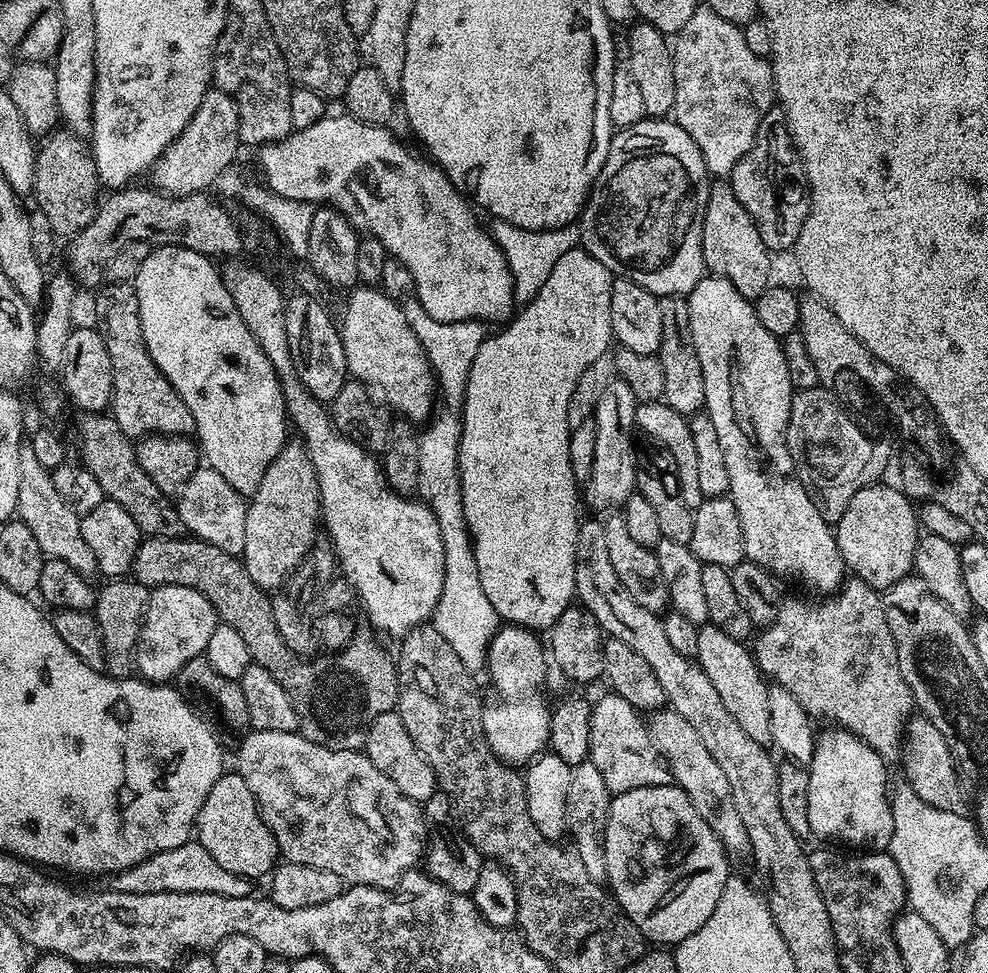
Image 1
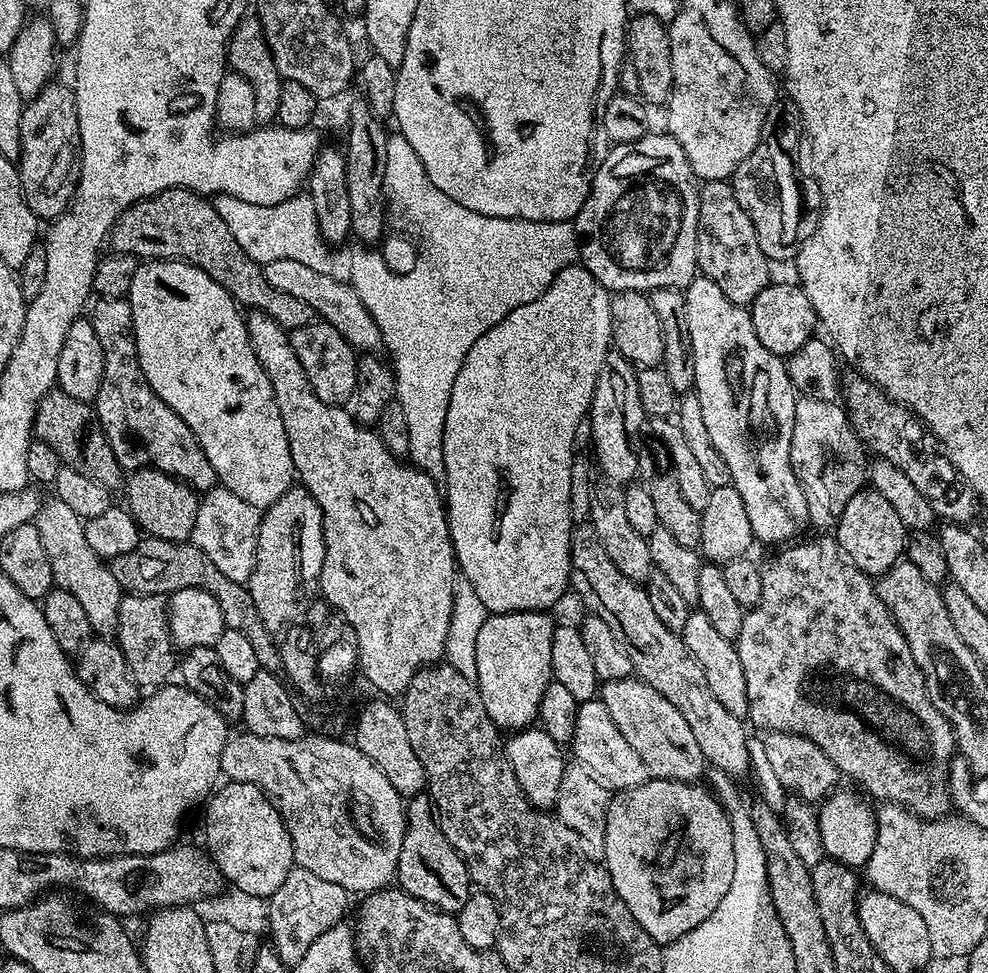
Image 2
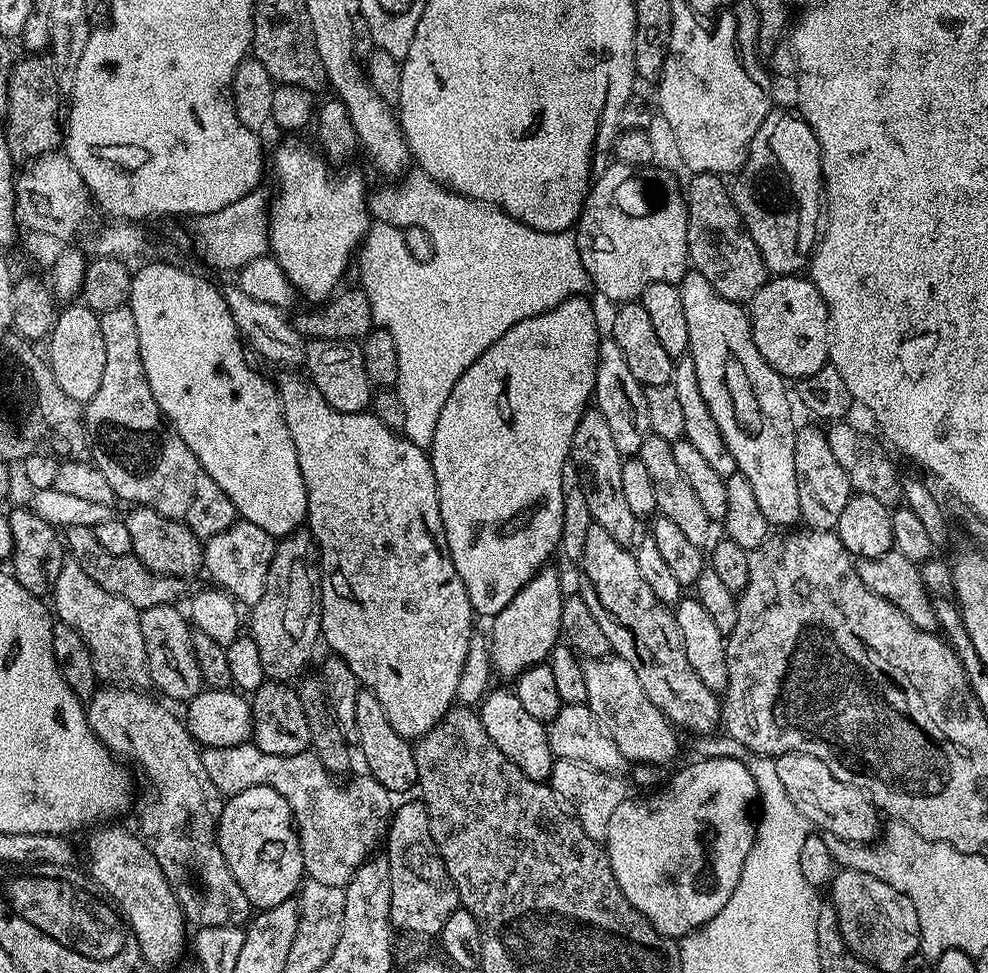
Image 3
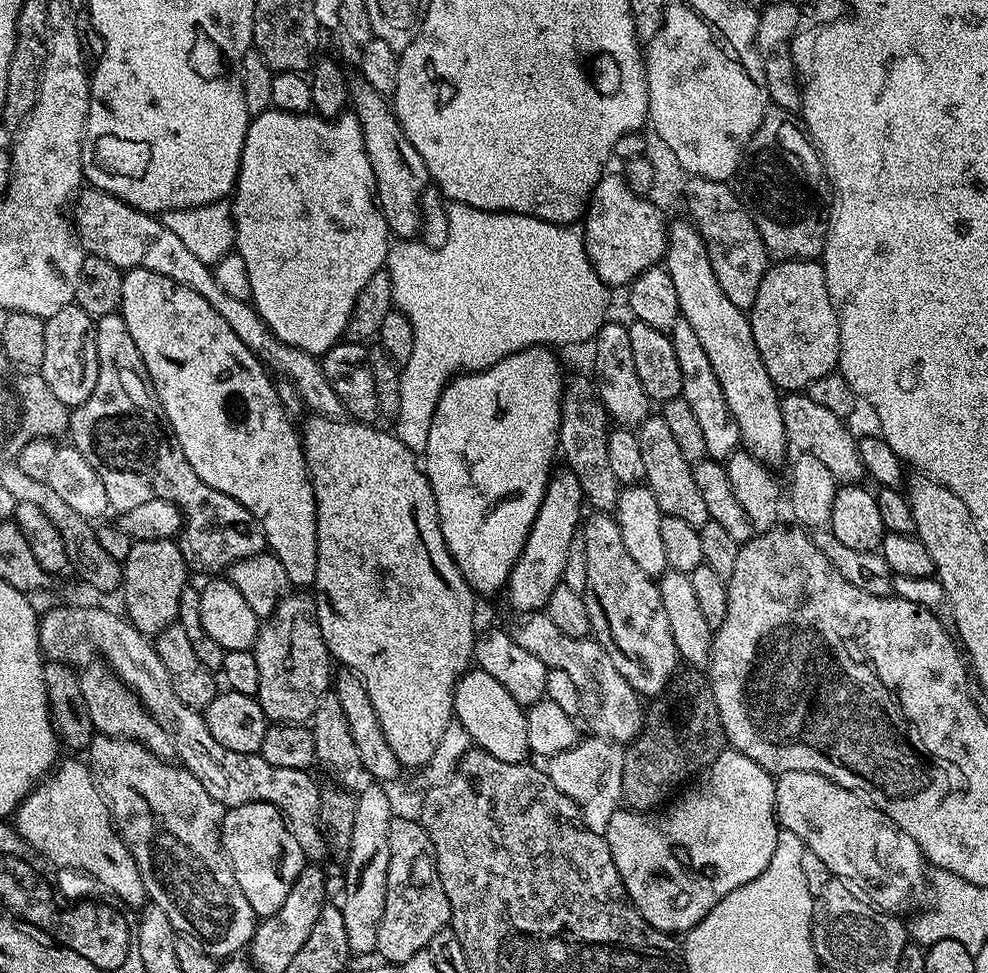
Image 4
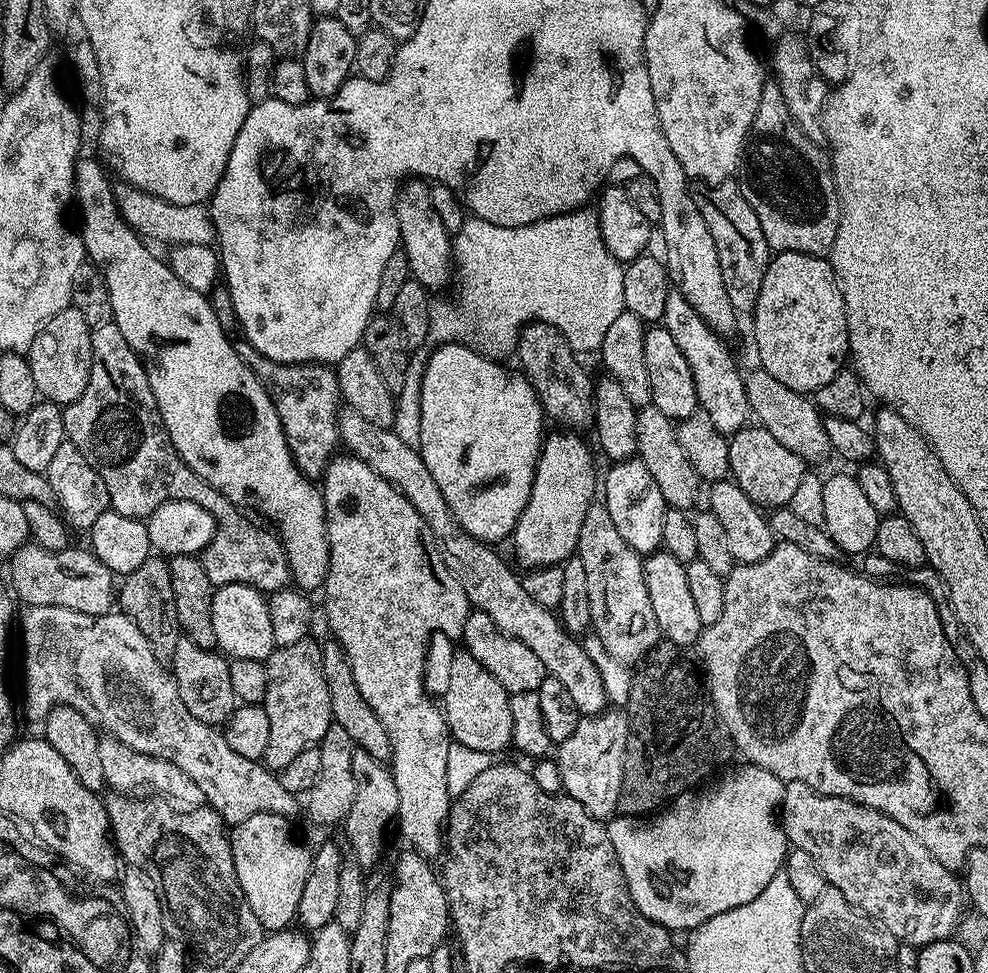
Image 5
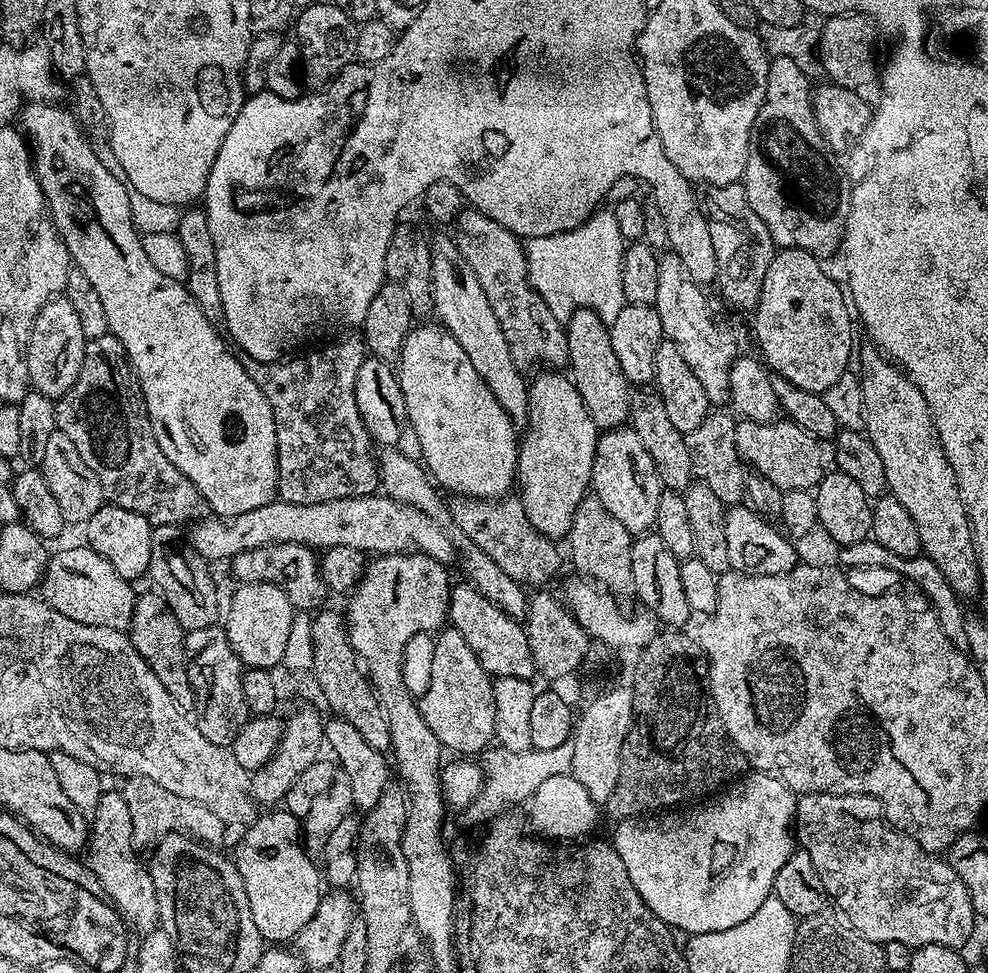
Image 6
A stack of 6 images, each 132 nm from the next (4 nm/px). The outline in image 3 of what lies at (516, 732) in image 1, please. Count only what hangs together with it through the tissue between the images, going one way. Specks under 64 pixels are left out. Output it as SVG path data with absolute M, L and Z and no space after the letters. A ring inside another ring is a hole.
M545 566L534 579L526 582L518 594L498 615L491 617L492 624L492 664L500 676L515 678L527 668L543 664L551 657L553 648L561 639L560 619L565 593L560 592L560 580L552 566Z

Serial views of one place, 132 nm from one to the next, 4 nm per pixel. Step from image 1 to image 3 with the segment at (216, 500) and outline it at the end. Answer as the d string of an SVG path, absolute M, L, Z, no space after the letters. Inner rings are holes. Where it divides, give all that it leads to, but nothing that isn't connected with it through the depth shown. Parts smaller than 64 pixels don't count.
M237 519L222 534L214 534L203 541L203 571L213 576L215 583L231 594L237 602L251 606L262 598L262 590L266 590L266 574L270 570L270 562L276 553L277 541L262 526L254 526L254 522Z

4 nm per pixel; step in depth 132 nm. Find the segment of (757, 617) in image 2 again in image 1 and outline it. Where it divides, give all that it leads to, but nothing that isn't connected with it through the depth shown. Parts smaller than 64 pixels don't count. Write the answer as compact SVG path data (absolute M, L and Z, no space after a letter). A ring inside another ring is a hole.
M855 578L845 579L839 592L829 595L820 605L808 600L785 599L778 610L778 618L755 637L756 665L773 684L780 684L798 702L809 716L825 716L845 732L853 732L859 740L868 743L885 762L899 757L906 725L914 712L914 701L906 678L898 666L898 650L894 634L886 622L881 593L866 582Z

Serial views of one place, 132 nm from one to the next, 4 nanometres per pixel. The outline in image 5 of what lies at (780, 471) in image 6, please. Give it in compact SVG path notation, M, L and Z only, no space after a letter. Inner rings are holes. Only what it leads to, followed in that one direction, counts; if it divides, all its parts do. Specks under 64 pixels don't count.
M746 426L738 430L728 441L731 479L761 509L771 510L791 505L798 486L806 474L806 462L794 450L786 450L774 434L759 426Z

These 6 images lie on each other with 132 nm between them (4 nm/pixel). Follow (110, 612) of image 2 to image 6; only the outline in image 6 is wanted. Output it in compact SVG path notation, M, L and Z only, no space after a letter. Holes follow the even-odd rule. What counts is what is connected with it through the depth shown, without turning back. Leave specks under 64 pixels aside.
M130 776L123 781L123 784L126 806L130 810L130 826L134 830L132 841L138 850L151 849L156 841L172 832L182 832L185 836L209 846L220 846L223 842L226 825L222 822L222 818L218 818L218 814L202 806L202 802L181 798L179 794L173 794L170 790L158 786L154 778Z

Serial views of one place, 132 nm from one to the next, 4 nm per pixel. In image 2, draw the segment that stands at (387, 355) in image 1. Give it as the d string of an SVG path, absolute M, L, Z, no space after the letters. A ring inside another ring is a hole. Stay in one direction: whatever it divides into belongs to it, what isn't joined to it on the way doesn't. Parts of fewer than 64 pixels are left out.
M278 258L278 262L263 265L263 269L266 282L270 286L282 294L292 294L302 302L308 303L315 315L334 326L334 330L338 330L338 334L342 334L342 338L346 338L346 342L350 342L353 348L376 350L376 347L381 347L380 330L370 310L366 310L362 298L358 298L349 281L335 280L326 274L318 274L318 270L310 270L310 266L302 266L302 262L294 262L290 258Z

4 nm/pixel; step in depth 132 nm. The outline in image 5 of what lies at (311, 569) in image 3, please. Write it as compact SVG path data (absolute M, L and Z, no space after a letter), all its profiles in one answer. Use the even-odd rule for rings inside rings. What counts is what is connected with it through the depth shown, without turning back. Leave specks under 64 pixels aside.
M305 638L285 648L278 646L269 654L266 661L266 698L262 707L266 710L266 718L270 718L270 742L266 746L262 763L274 773L279 774L302 750L317 747L328 727L334 722L330 690L326 690L326 674L322 674L320 649L319 643L315 644L312 638Z

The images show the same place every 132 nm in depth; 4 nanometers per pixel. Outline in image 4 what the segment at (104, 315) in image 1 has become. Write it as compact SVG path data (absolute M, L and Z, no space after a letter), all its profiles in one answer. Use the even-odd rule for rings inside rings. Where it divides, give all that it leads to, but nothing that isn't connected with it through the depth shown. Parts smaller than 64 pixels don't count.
M111 312L105 316L95 317L95 321L96 345L98 346L98 382L94 382L94 390L90 394L90 398L86 398L84 404L71 409L68 432L70 437L72 436L72 440L70 440L71 447L77 448L82 454L82 458L86 458L86 462L90 462L90 466L94 466L94 470L98 470L98 478L102 478L102 482L106 486L106 498L108 499L109 509L113 513L119 514L126 510L134 510L134 506L142 506L142 502L154 502L155 500L165 500L174 506L178 506L178 510L184 516L184 527L180 529L178 543L182 550L182 558L187 562L189 569L193 573L212 572L208 574L220 574L231 568L239 560L245 560L251 556L258 555L259 552L265 551L264 531L260 523L254 518L254 514L250 514L250 510L246 510L246 506L234 502L234 498L214 490L214 486L206 486L206 482L202 482L202 478L198 478L198 474L194 474L194 466L190 466L190 462L186 462L186 454L182 454L182 446L178 446L178 438L162 410L162 402L154 390L152 380L148 377L148 371L142 362L142 354L138 354L138 346L134 346L134 338L130 338L130 330L126 330L124 317L119 312Z

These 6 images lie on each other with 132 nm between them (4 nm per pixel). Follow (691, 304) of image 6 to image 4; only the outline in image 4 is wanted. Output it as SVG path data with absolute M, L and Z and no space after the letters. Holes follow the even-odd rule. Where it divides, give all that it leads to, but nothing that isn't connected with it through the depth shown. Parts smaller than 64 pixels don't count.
M679 319L670 333L674 355L678 357L678 367L682 369L681 397L690 402L690 410L694 410L694 418L702 430L702 439L706 441L708 456L713 460L727 461L733 452L741 447L738 422L726 404L726 394L722 394L722 386L718 386L718 378L714 374L714 366L710 366L710 358L706 358L706 350L702 341L694 334L690 322Z

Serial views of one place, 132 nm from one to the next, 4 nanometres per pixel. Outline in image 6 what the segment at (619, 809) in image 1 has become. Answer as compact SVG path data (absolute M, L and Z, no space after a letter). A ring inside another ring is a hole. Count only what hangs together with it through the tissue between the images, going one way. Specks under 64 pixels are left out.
M755 770L749 771L749 773L749 776L741 775L735 782L729 783L719 794L713 795L695 806L688 806L683 810L668 810L663 814L631 816L630 819L621 820L615 825L616 833L610 836L610 843L613 848L618 850L623 864L626 865L626 874L630 874L630 882L634 882L634 890L638 890L638 894L642 894L642 902L646 902L646 906L650 906L650 910L654 910L654 914L658 914L658 918L662 918L662 922L669 928L681 928L690 934L730 930L730 926L738 926L738 922L746 922L746 918L750 918L750 914L754 914L754 910L758 910L758 906L762 906L762 902L766 902L766 898L773 895L772 887L778 878L778 870L782 870L782 866L786 866L786 858L790 858L790 854L794 851L797 797L778 778Z

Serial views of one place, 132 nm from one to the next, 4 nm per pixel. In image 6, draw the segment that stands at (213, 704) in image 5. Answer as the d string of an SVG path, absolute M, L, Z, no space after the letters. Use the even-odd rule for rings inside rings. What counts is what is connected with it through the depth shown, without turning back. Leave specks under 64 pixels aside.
M213 626L206 630L194 630L184 634L184 652L188 656L188 677L192 683L191 691L196 692L200 703L200 716L195 717L198 730L214 746L231 748L238 730L250 719L246 698L242 694L242 674L244 665L228 641L223 627Z

